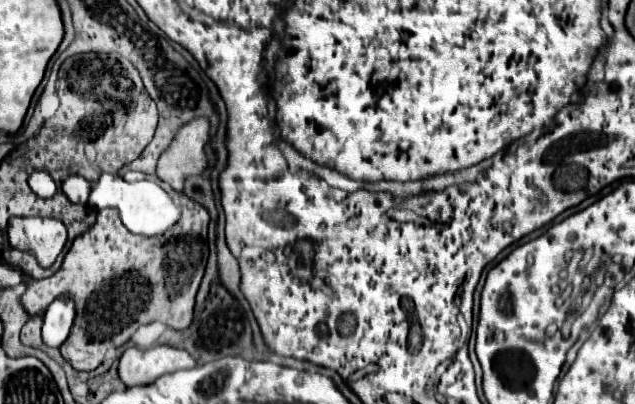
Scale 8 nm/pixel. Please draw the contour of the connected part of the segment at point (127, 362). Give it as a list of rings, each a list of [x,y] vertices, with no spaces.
[[[157,346],[141,352],[139,348],[127,348],[119,360],[119,378],[125,386],[153,384],[159,376],[195,368],[195,360],[185,350],[171,346]]]

